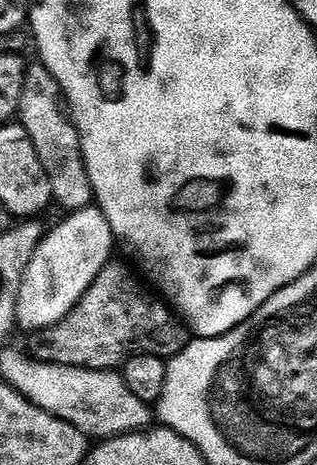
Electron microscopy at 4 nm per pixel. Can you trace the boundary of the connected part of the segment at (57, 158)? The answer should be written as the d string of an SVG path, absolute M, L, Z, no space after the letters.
M42 62L28 63L26 85L22 85L18 122L26 129L26 133L30 133L34 149L38 149L38 157L46 169L46 177L50 177L50 189L55 206L65 207L63 210L68 213L93 206L92 186L86 171L80 134L76 131L71 114L66 110L64 95L60 92L54 73L50 73L50 69L46 69Z

